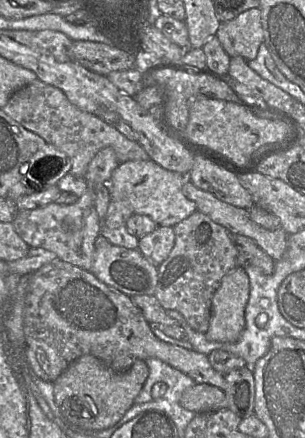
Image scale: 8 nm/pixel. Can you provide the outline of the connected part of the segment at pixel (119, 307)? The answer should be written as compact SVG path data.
M61 259L43 265L31 274L24 310L24 358L32 377L54 382L77 358L92 355L115 372L127 371L136 360L158 358L185 373L197 384L206 383L225 391L225 375L216 371L207 355L158 339L131 297L100 281L93 273Z

